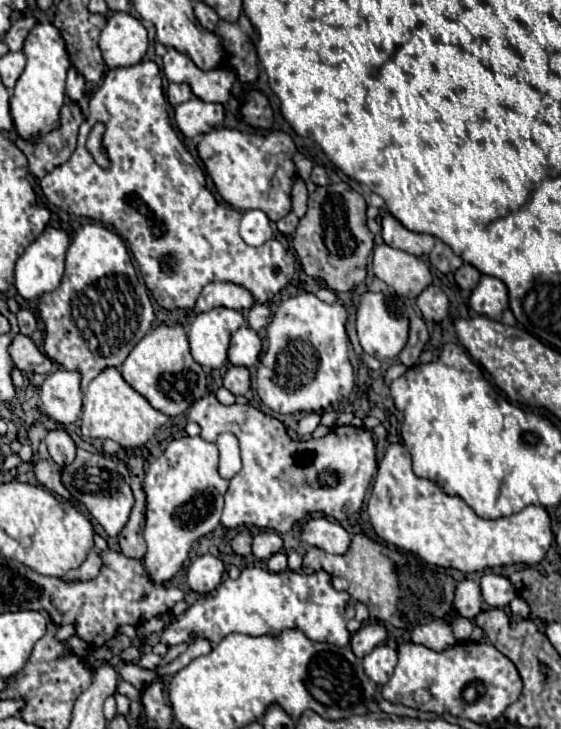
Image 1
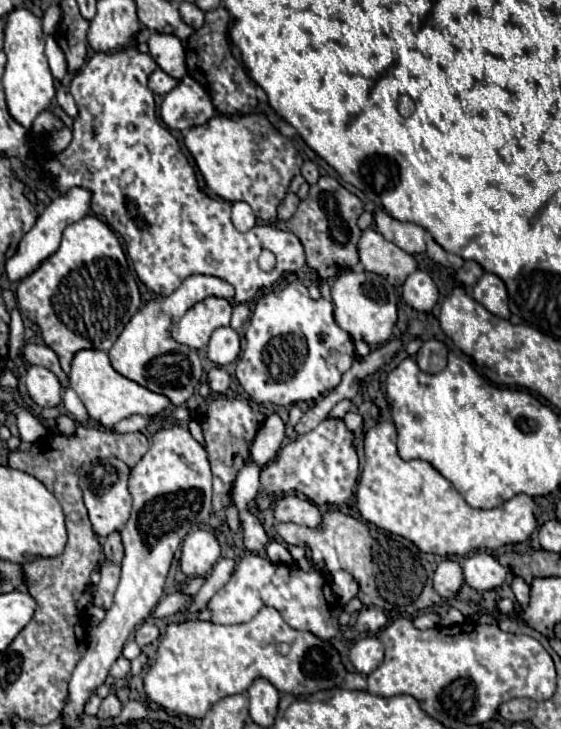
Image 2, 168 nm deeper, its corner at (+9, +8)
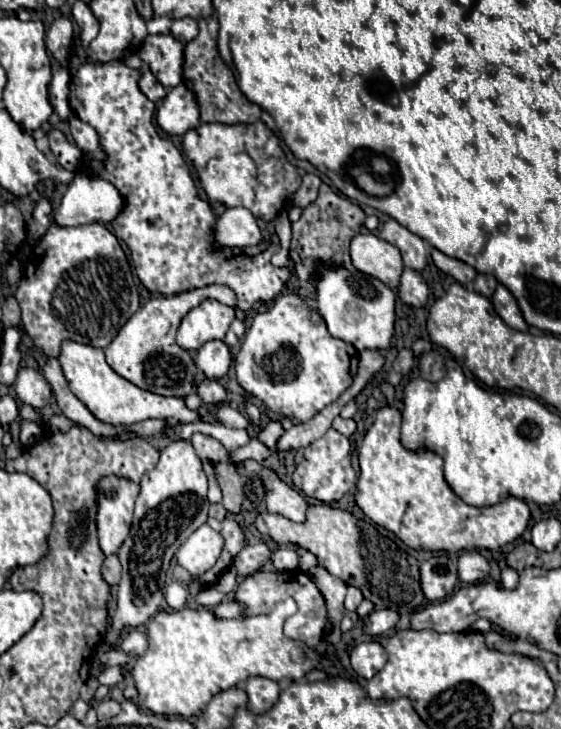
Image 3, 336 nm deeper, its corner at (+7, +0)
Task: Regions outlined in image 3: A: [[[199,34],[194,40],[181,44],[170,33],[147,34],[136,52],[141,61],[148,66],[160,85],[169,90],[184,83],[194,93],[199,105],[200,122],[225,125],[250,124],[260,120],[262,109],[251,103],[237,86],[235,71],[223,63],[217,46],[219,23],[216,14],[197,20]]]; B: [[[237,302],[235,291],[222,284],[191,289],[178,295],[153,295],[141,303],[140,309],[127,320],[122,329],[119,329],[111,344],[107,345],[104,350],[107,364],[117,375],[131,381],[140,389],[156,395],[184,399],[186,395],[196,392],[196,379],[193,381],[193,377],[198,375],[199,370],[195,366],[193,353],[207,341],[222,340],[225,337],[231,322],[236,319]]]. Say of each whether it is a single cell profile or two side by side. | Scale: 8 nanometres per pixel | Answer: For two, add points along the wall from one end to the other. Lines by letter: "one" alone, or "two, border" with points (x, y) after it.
A: two, border (184, 44), (181, 71), (182, 81)
B: two, border (234, 308), (215, 298), (205, 298), (180, 321), (175, 331), (175, 342), (192, 353)

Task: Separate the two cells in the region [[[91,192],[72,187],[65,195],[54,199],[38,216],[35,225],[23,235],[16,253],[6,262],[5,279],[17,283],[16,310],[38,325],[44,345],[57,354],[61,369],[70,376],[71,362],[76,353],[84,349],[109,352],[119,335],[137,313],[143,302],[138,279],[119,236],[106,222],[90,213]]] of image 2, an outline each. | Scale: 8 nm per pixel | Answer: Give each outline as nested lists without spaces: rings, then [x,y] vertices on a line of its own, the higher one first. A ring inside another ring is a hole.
[[[72,187],[65,195],[60,195],[54,199],[44,212],[38,216],[35,225],[28,233],[23,235],[21,242],[17,246],[16,253],[6,262],[5,279],[11,279],[9,283],[21,282],[22,278],[29,277],[30,273],[38,268],[58,250],[62,240],[63,230],[77,221],[83,219],[90,213],[91,192],[82,187]]]
[[[88,213],[83,219],[71,223],[63,230],[56,253],[46,258],[29,277],[22,278],[21,282],[17,283],[16,310],[38,325],[44,345],[57,354],[63,373],[69,377],[71,362],[76,353],[84,349],[109,352],[113,347],[130,317],[133,317],[143,304],[138,281],[119,236],[106,222]]]

